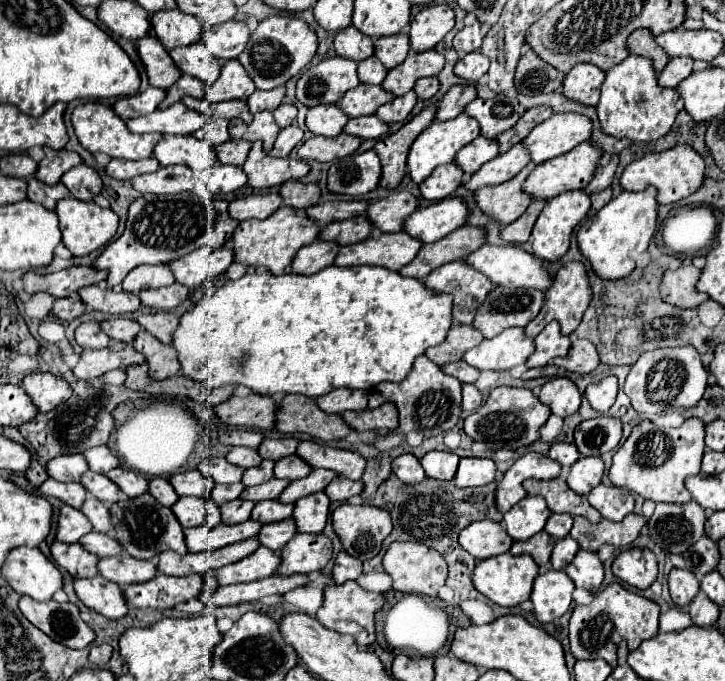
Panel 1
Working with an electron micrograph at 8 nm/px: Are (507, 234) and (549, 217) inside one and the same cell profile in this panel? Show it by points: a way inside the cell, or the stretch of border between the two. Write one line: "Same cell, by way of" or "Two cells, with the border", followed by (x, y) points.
Two cells, with the border (529, 240), (531, 238), (531, 233), (534, 224), (536, 223), (536, 220), (538, 219), (540, 212), (542, 212), (544, 206), (546, 206), (547, 201)

